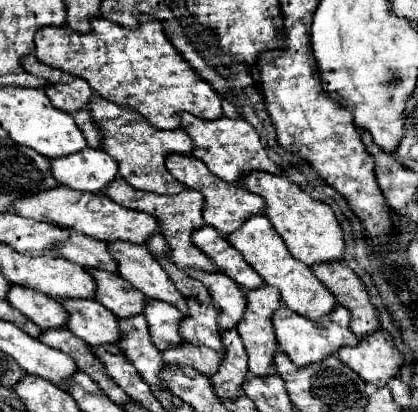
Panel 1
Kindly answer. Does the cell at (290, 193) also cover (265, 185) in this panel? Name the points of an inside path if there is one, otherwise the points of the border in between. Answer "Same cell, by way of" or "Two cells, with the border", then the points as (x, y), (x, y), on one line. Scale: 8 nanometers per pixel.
Same cell, by way of (278, 182)

